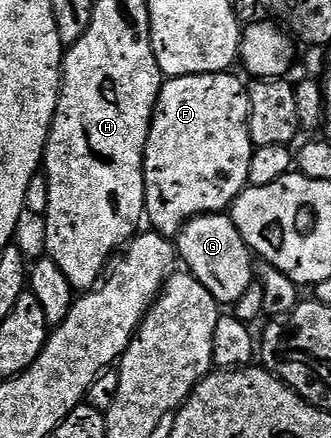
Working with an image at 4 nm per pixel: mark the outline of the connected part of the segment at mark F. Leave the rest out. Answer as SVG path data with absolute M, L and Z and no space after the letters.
M235 74L173 76L159 92L143 155L143 177L145 220L161 236L178 237L197 216L226 213L248 187L253 151L247 125L249 88L231 75Z

